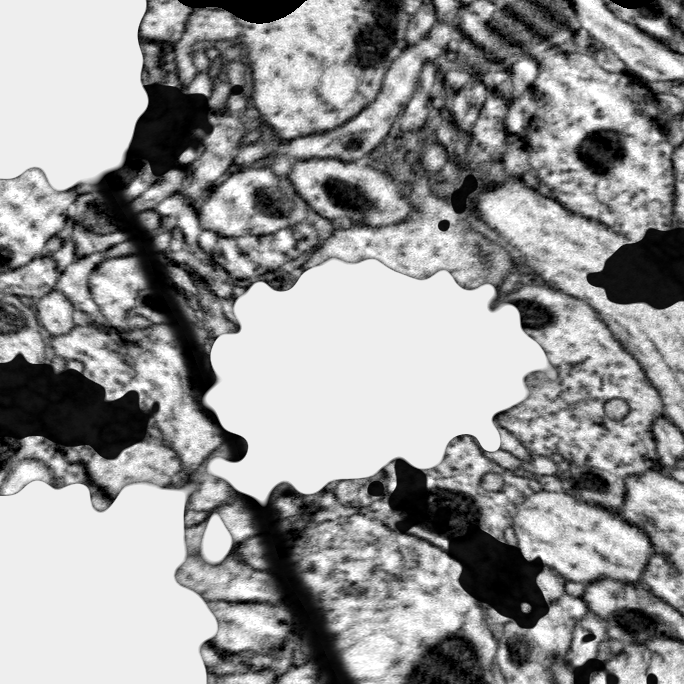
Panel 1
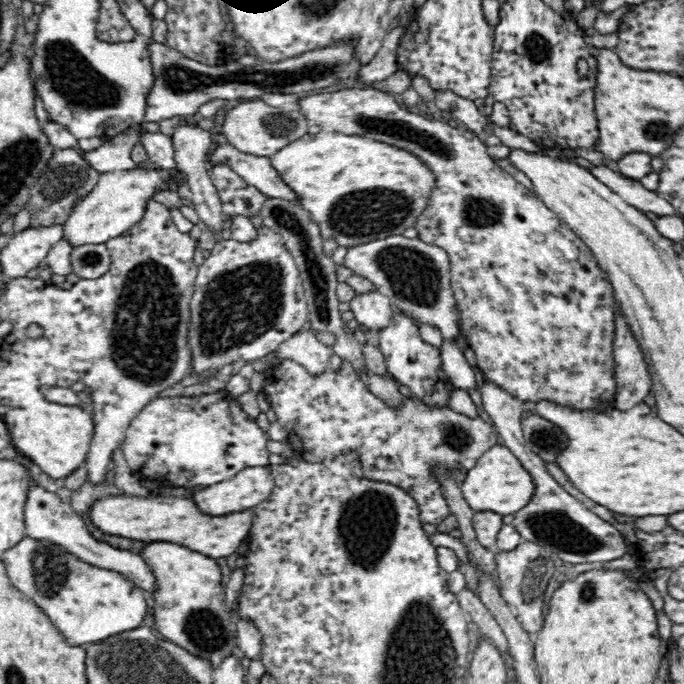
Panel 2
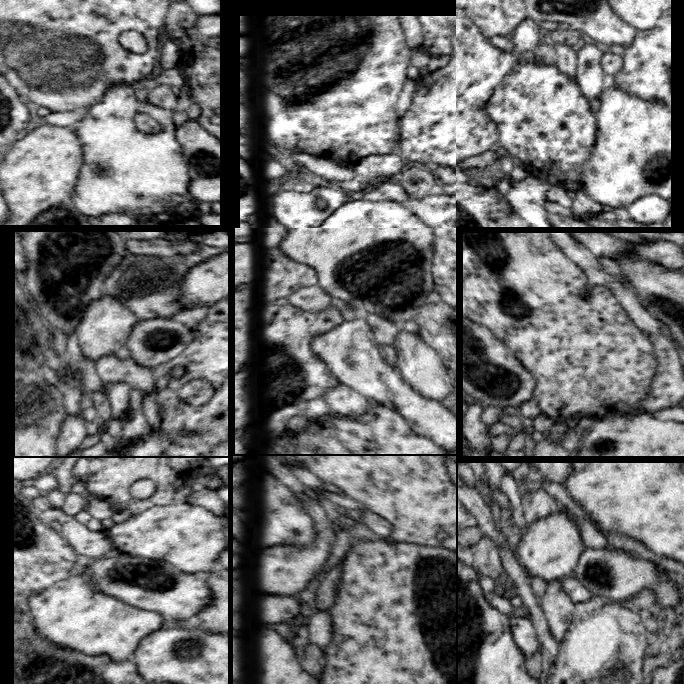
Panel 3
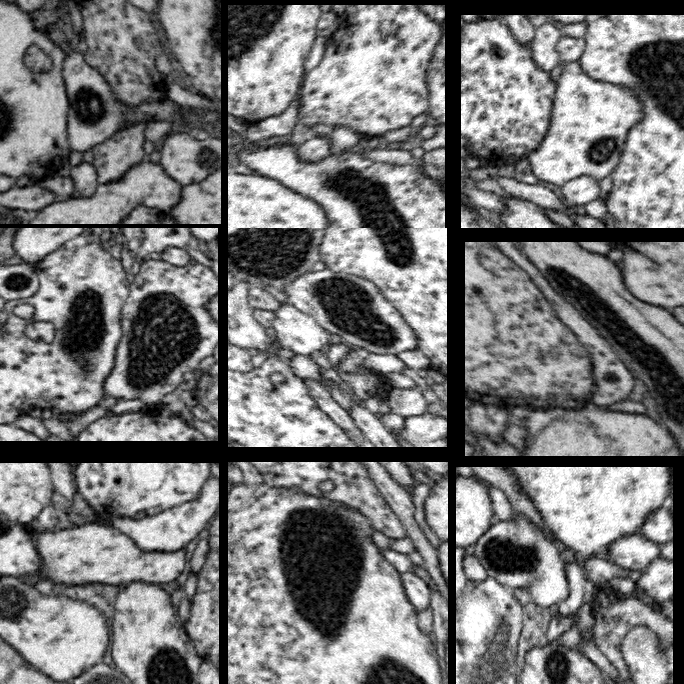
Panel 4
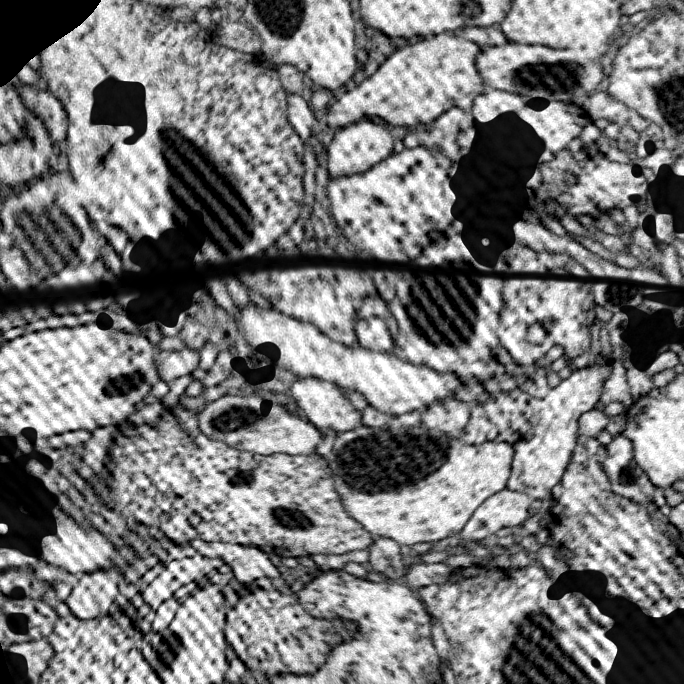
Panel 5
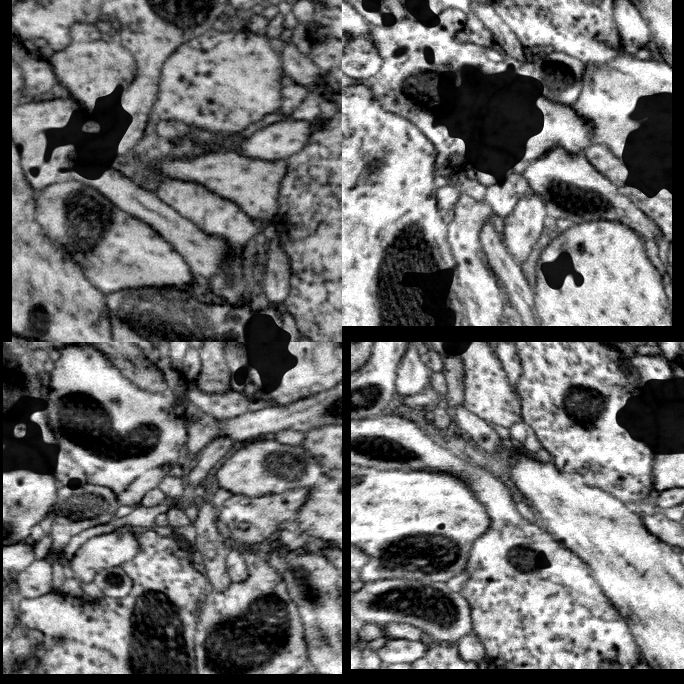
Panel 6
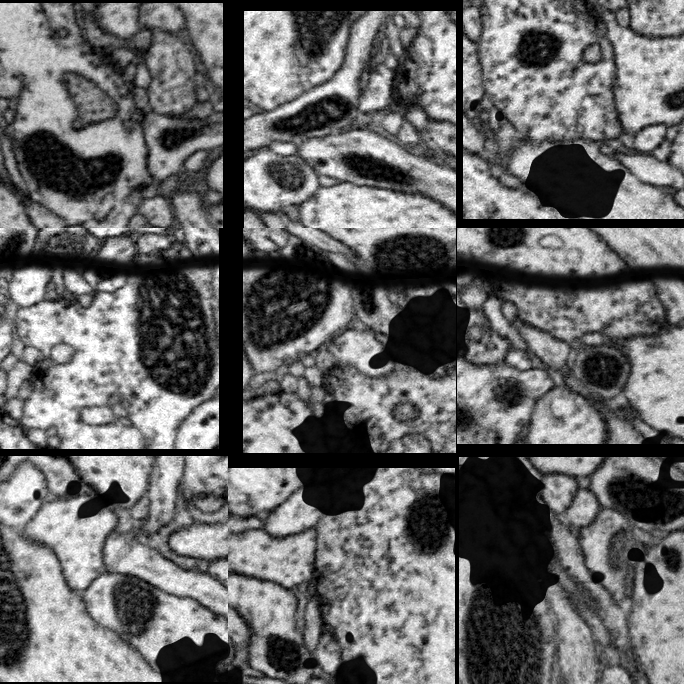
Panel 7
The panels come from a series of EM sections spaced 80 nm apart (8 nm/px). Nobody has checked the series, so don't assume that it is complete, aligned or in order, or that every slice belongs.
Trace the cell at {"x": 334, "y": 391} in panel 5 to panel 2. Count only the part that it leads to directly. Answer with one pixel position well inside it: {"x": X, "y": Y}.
{"x": 372, "y": 311}

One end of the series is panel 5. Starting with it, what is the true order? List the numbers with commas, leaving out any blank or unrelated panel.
5, 3, 4, 2, 7, 6, 1

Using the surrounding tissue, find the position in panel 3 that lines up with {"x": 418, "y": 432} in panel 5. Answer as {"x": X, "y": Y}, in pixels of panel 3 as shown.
{"x": 346, "y": 298}

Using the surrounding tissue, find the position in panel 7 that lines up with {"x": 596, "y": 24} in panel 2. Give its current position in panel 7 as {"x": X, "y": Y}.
{"x": 600, "y": 4}

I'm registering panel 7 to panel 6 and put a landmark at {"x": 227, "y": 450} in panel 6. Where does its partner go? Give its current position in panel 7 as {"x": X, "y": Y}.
{"x": 201, "y": 158}

